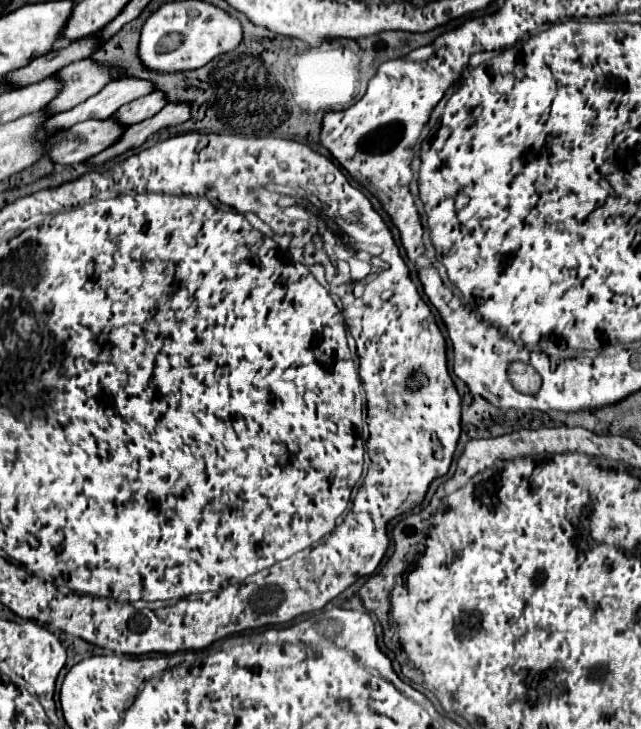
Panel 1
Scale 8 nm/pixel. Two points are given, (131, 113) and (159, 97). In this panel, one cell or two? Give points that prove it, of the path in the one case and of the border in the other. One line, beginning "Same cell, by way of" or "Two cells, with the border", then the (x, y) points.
Same cell, by way of (144, 107)

